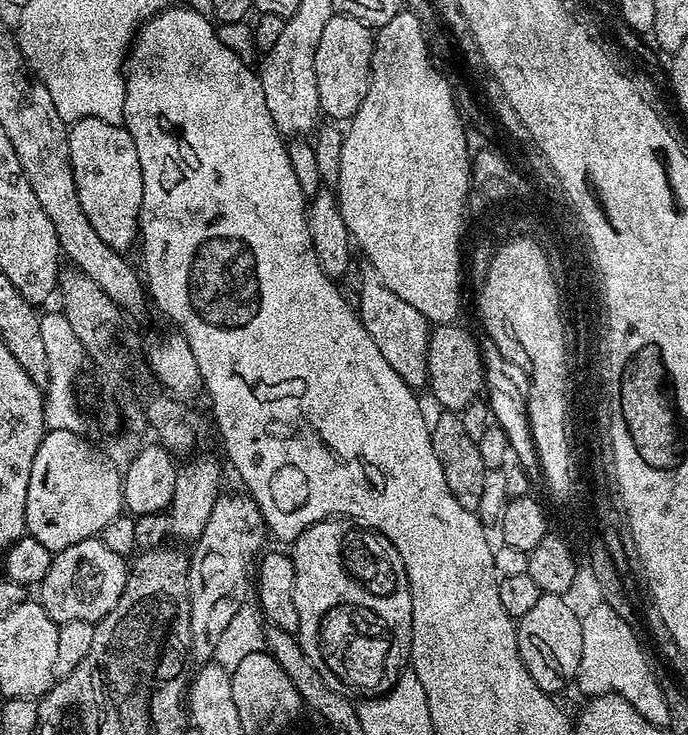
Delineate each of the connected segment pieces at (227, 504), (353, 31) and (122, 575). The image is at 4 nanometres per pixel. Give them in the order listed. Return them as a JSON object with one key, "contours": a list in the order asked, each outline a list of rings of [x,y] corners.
{"contours":[[[[243,491],[221,494],[214,502],[214,510],[210,510],[210,518],[206,518],[206,526],[202,534],[194,541],[190,552],[188,566],[188,589],[190,590],[190,638],[192,652],[197,661],[209,661],[216,649],[218,638],[222,638],[226,626],[230,626],[230,618],[238,614],[242,605],[249,603],[249,594],[254,588],[254,569],[258,564],[258,557],[265,551],[264,536],[266,525],[260,508],[252,501],[252,497]]],[[[333,14],[330,22],[326,22],[326,27],[322,29],[322,39],[318,42],[318,54],[314,54],[320,111],[325,117],[336,122],[347,122],[352,119],[358,106],[362,106],[368,82],[372,78],[373,47],[373,29],[364,21],[353,16]]],[[[103,539],[80,541],[53,555],[50,570],[46,570],[46,578],[38,586],[38,603],[57,625],[75,620],[99,622],[106,614],[110,614],[110,610],[114,610],[122,598],[129,571],[129,561],[114,554],[114,550],[110,550]]]]}

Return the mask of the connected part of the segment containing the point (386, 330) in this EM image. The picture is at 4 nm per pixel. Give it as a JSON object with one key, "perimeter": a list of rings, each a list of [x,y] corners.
{"perimeter":[[[370,266],[359,269],[360,289],[358,297],[358,315],[366,326],[370,338],[374,338],[374,346],[382,350],[382,358],[394,366],[395,373],[402,382],[410,385],[414,390],[423,389],[428,382],[428,338],[430,322],[410,302],[398,298],[390,286],[382,282],[382,278]]]}

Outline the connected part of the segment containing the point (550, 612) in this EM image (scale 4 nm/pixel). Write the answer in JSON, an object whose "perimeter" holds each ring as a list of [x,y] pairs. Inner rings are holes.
{"perimeter":[[[541,594],[538,602],[534,602],[526,615],[519,617],[516,624],[516,641],[520,647],[520,657],[524,659],[524,665],[529,674],[538,682],[538,686],[549,694],[556,694],[556,691],[563,686],[564,680],[570,681],[577,675],[579,663],[582,662],[582,626],[581,617],[567,604],[565,597],[560,594]]]}

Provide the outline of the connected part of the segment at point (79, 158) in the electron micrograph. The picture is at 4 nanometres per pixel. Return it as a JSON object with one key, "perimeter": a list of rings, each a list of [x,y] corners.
{"perimeter":[[[82,118],[69,127],[68,145],[78,202],[82,202],[82,210],[98,238],[117,250],[125,250],[135,240],[137,243],[142,228],[144,175],[134,138],[127,128],[102,118]]]}

